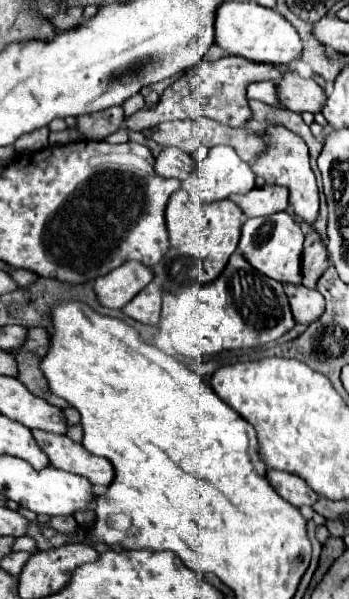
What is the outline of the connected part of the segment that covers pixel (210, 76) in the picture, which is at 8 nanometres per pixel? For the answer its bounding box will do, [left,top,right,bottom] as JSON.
[127,56,283,132]

